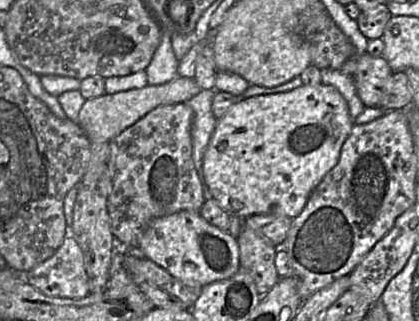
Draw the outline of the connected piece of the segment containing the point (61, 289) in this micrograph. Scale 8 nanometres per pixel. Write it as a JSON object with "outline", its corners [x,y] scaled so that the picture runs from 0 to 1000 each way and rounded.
{"outline":[[[160,717],[124,798],[74,841],[50,847],[67,882],[117,922],[196,928],[212,913],[198,785]]]}

